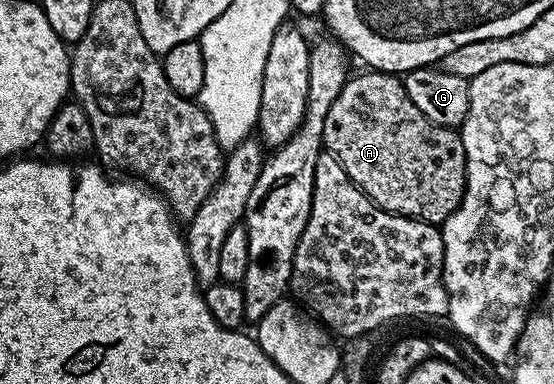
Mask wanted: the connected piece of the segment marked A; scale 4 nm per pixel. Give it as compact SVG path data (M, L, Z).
M364 71L356 77L350 76L345 82L345 86L339 91L335 103L331 103L331 111L327 111L327 123L323 123L323 139L321 140L324 152L333 157L343 167L345 174L353 184L359 186L367 196L374 201L379 208L385 209L388 213L398 213L400 217L411 217L415 221L425 221L428 225L442 226L451 214L458 212L461 202L465 200L465 152L463 151L463 139L457 129L449 129L446 125L436 125L431 123L411 103L411 99L405 90L405 82L400 76L391 73L379 73L376 71Z

